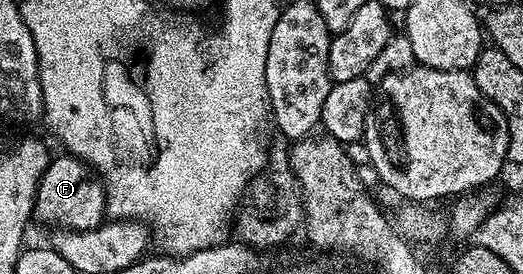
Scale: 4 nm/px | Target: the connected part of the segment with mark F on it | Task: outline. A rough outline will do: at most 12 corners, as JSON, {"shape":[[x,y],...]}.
{"shape":[[62,153],[37,186],[36,221],[94,230],[105,187],[89,163]]}

